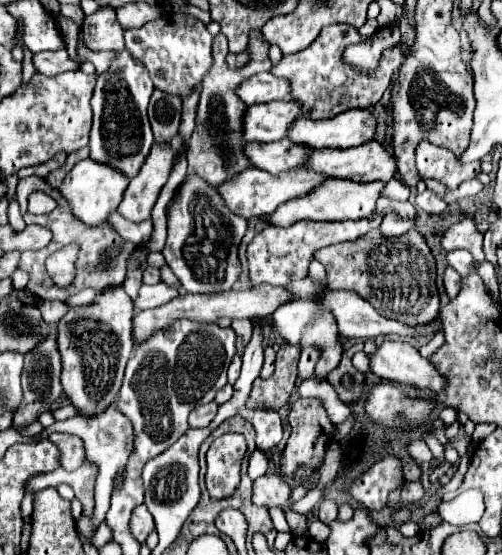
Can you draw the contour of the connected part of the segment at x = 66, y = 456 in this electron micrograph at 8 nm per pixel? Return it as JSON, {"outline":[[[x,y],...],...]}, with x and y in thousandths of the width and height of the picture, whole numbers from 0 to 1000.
{"outline":[[[108,778],[108,782],[100,782],[100,796],[108,796],[120,811],[124,843],[143,849],[153,845],[167,831],[169,809],[163,804],[163,789],[155,789],[151,782]]]}

